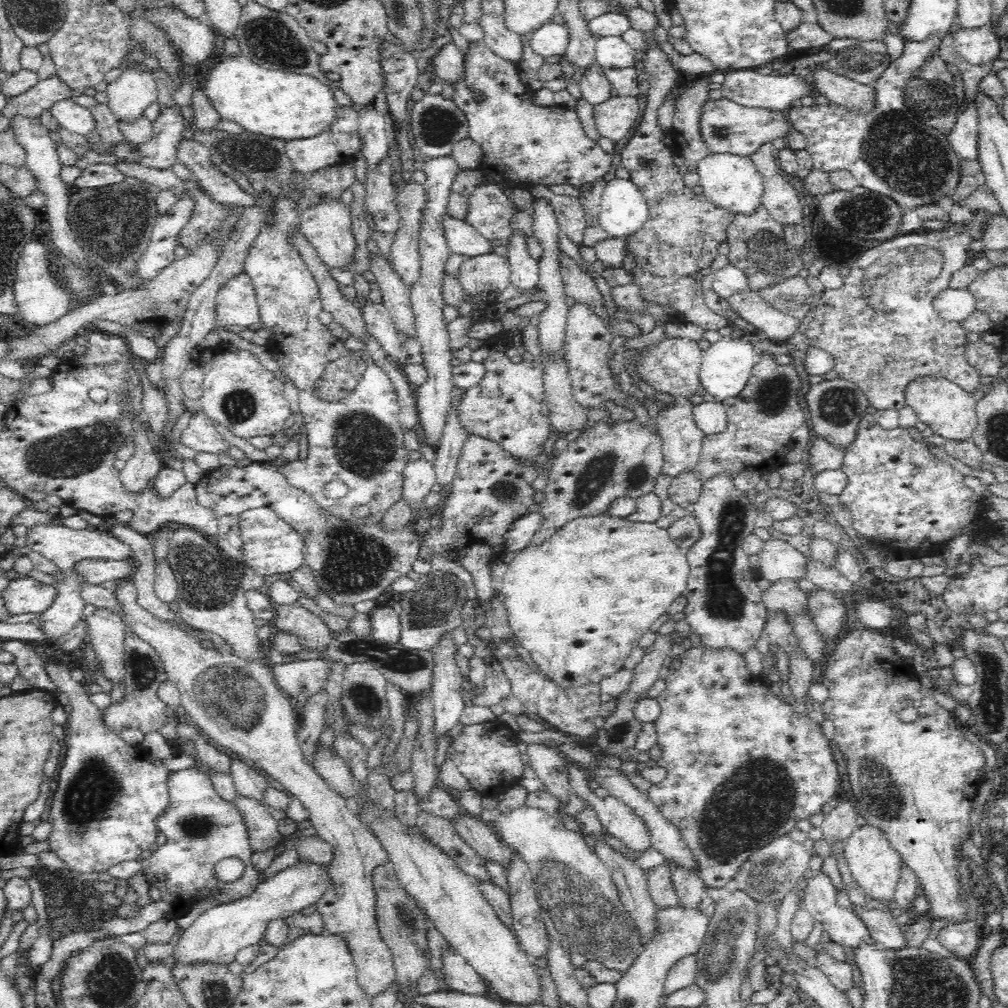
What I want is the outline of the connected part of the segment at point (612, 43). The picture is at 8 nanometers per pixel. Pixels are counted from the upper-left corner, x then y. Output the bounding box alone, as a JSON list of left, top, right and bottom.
[595,37,637,68]

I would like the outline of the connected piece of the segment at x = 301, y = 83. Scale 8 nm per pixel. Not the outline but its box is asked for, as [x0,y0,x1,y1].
[203,55,339,141]

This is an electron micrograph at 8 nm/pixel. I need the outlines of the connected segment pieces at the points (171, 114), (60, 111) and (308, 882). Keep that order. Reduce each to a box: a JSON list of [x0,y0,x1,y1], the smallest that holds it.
[[137,104,185,171],[49,98,95,135],[174,862,327,966]]

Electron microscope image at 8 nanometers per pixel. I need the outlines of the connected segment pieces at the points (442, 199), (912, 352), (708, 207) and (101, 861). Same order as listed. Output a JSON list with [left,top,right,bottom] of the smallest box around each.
[[410,157,462,451],[759,208,994,411],[621,36,735,330],[34,644,170,874]]

